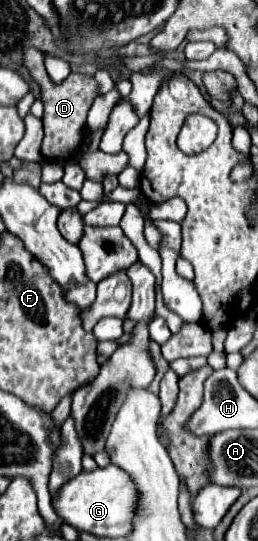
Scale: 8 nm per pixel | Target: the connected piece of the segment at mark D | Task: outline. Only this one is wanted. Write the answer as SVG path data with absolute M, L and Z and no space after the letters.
M30 47L24 51L24 67L28 69L32 81L40 87L40 101L44 103L44 141L42 141L42 157L44 161L58 161L62 155L76 153L84 143L84 127L86 127L86 115L90 111L92 101L98 97L98 83L92 75L82 73L70 73L62 83L54 83L46 69L44 69L44 55Z

